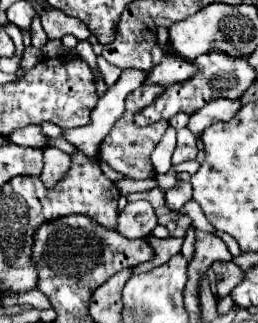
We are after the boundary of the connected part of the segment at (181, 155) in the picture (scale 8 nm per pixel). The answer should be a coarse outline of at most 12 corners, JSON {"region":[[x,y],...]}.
{"region":[[185,126],[177,130],[173,164],[195,160],[197,136]]}

